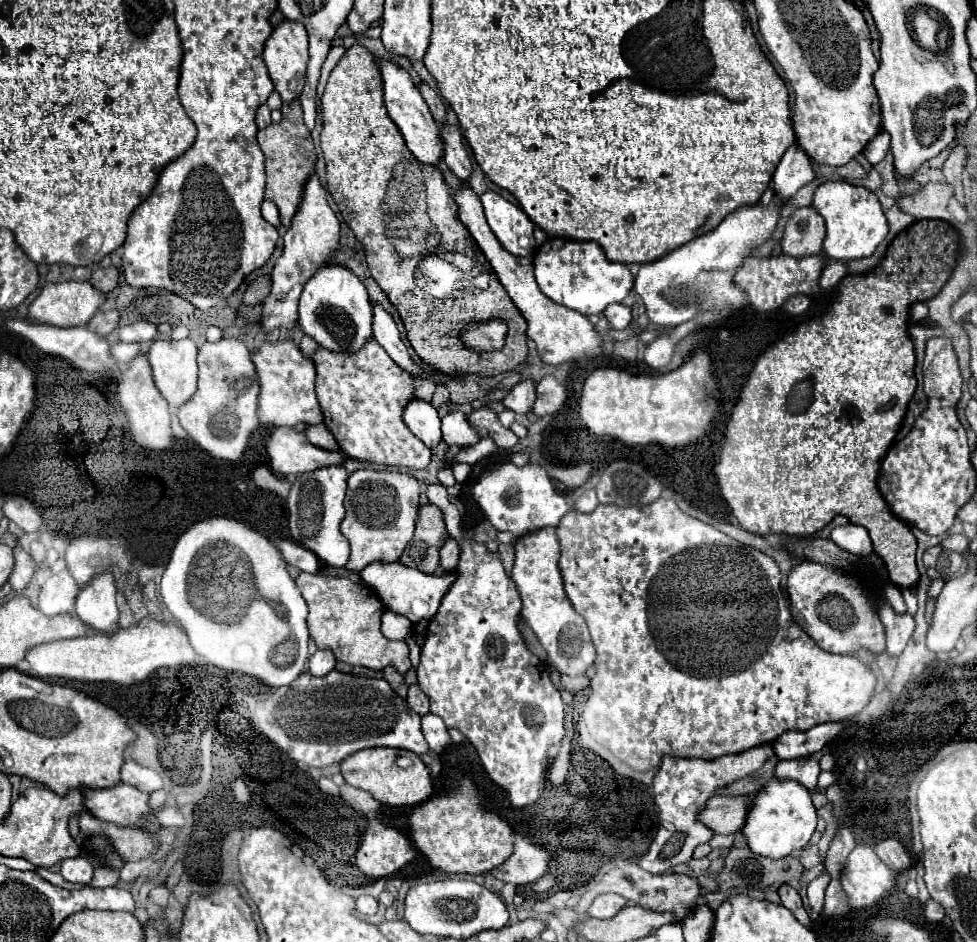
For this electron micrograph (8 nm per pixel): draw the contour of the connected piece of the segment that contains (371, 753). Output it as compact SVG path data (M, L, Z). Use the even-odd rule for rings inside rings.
M368 748L344 758L340 770L346 782L370 792L386 806L418 806L432 794L432 778L428 768L414 752L396 748Z

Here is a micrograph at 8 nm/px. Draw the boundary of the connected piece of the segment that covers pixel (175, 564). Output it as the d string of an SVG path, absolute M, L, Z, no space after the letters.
M212 516L212 518L204 518L204 520L198 520L194 522L176 542L172 554L170 554L170 562L162 574L162 580L160 580L160 596L164 600L164 604L168 606L168 610L174 614L174 618L180 622L180 626L186 630L188 638L190 638L190 644L192 648L196 650L196 654L206 662L206 664L214 664L218 668L224 668L224 670L232 670L232 672L242 672L242 674L250 674L258 680L262 680L264 684L268 686L288 686L292 684L302 672L304 672L304 666L306 666L306 654L308 654L308 628L306 628L306 616L308 616L308 604L306 600L302 598L300 590L296 588L296 582L290 578L288 574L288 564L286 560L282 558L282 554L278 552L278 548L264 536L260 534L258 530L254 530L250 524L246 522L240 522L236 518L230 518L230 516Z

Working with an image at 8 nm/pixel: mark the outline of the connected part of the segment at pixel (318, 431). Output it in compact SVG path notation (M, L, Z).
M318 424L318 426L308 426L306 428L306 438L314 444L314 446L320 446L324 450L330 450L330 452L336 452L338 450L338 444L334 440L334 436L328 432L328 428L324 424Z

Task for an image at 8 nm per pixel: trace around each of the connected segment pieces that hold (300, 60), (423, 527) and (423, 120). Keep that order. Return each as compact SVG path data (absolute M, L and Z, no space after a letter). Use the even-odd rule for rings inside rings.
M282 20L280 24L276 24L270 38L264 44L262 58L266 62L274 88L282 96L282 102L292 102L294 98L298 98L302 92L302 86L298 86L298 78L306 76L308 66L308 36L302 24L298 24L296 20Z
M426 504L418 512L416 534L406 546L400 562L410 568L418 568L420 572L436 574L440 566L438 550L442 548L444 540L446 540L444 516L438 506Z
M378 60L378 68L382 72L382 82L384 82L384 102L388 108L388 116L394 120L394 124L400 128L410 152L424 162L436 166L438 160L442 158L442 144L438 144L438 124L430 116L430 110L426 108L426 102L422 100L418 88L414 86L410 74L402 70L398 64L392 60Z

